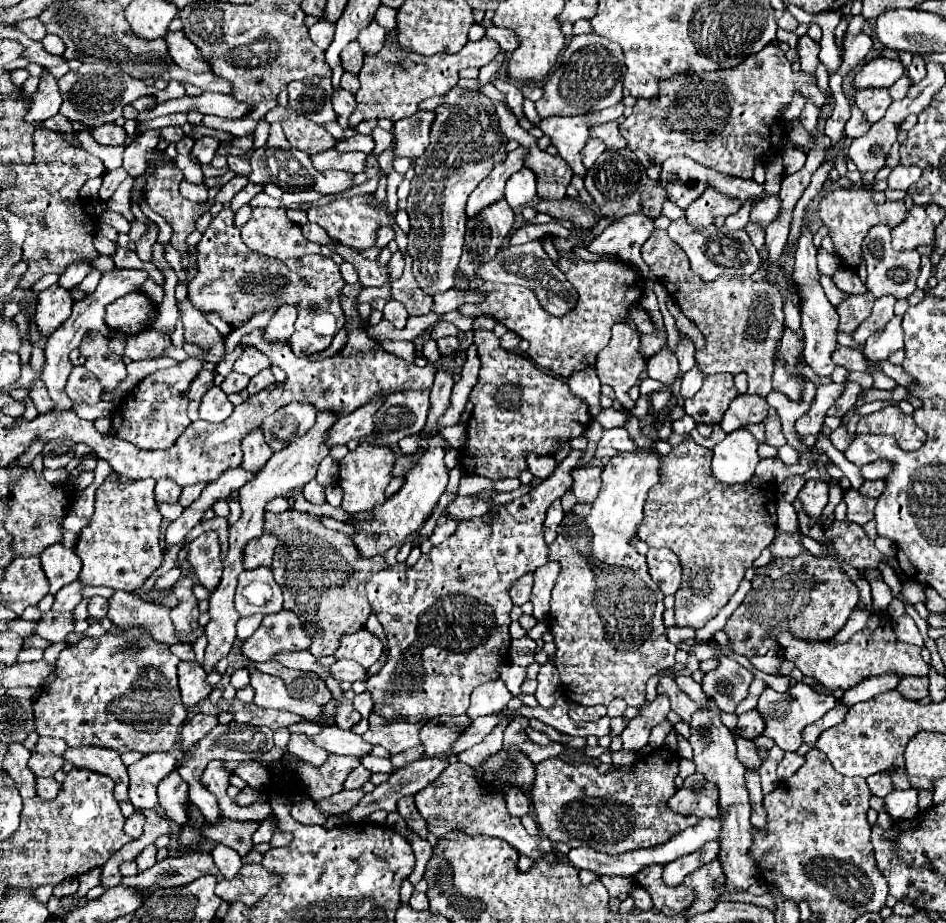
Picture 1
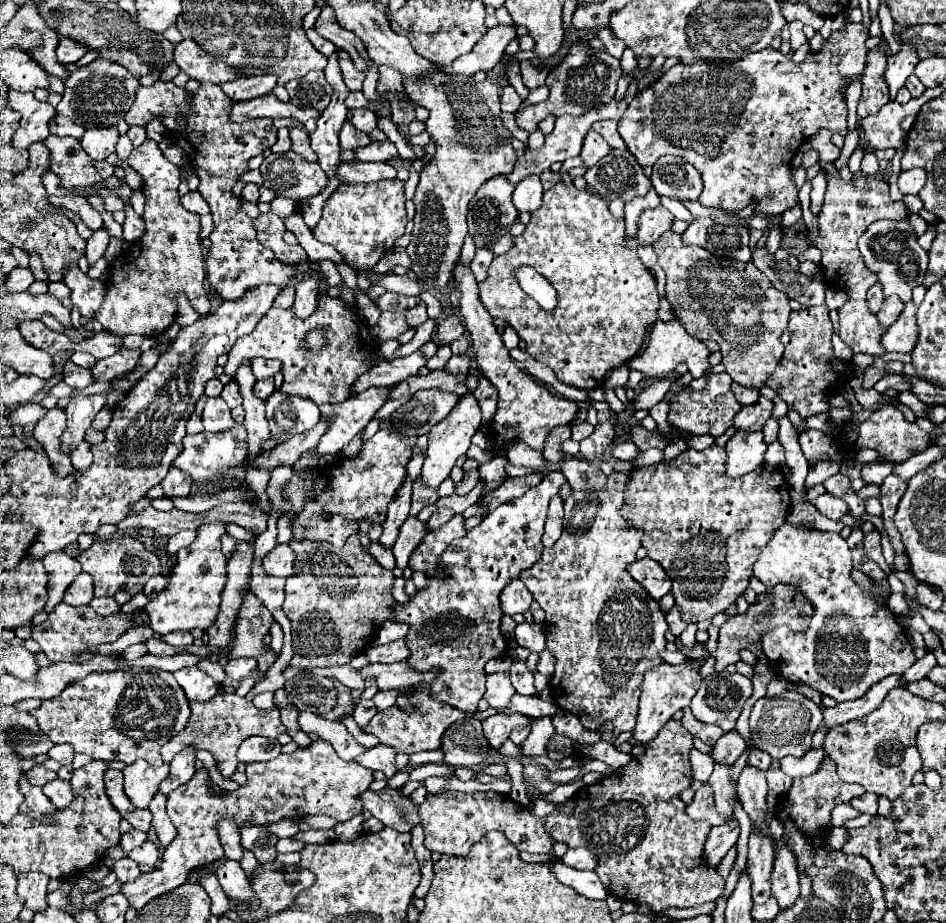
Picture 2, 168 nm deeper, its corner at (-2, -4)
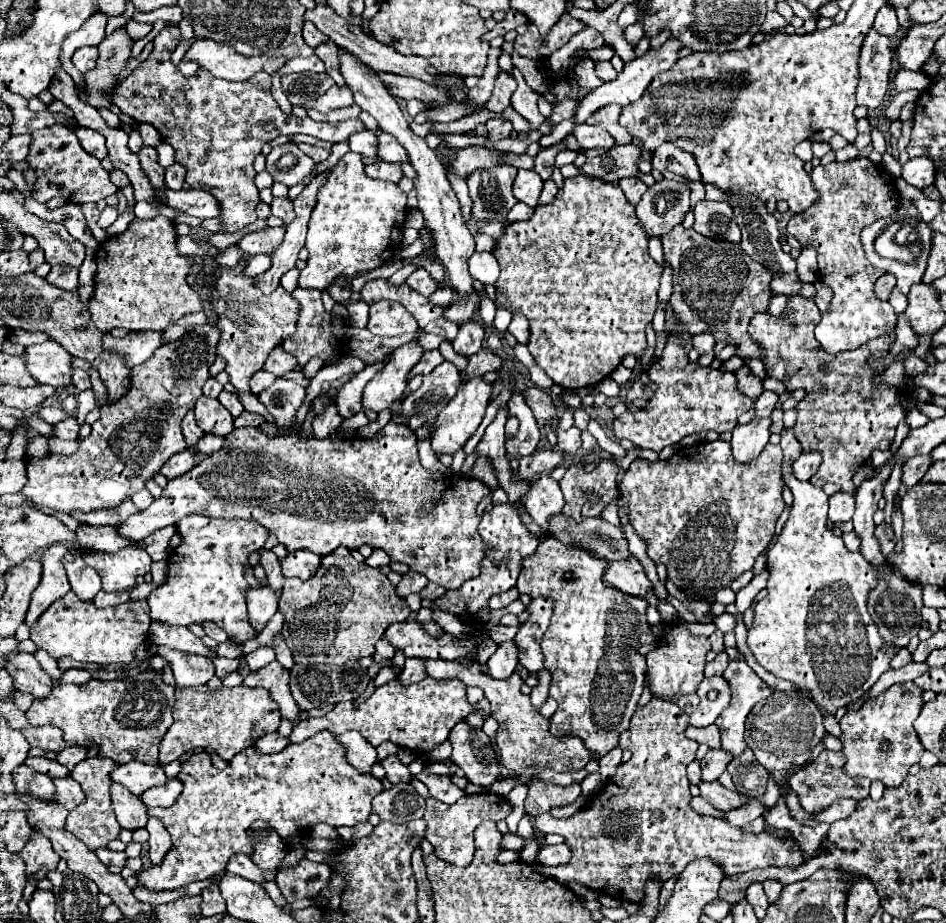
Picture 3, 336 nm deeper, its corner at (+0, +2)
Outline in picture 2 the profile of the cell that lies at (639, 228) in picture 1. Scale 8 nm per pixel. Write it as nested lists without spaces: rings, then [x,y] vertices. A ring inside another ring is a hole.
[[[666,207],[646,209],[640,213],[637,224],[636,239],[630,239],[630,247],[636,249],[638,245],[652,245],[662,233],[670,231],[674,223],[674,215]]]

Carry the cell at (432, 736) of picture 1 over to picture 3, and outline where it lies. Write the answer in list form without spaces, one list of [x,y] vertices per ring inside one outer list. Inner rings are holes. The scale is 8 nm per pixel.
[[[462,719],[452,727],[448,741],[452,743],[450,761],[464,769],[470,783],[488,787],[500,779],[496,751],[492,749],[490,737],[482,729],[470,727],[468,721]]]

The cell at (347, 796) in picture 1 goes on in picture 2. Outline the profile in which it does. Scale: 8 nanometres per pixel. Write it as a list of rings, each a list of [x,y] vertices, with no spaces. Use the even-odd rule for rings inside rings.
[[[386,787],[382,791],[366,791],[362,793],[362,803],[382,825],[400,833],[408,833],[414,825],[420,825],[418,807],[410,797],[402,795],[402,789]]]

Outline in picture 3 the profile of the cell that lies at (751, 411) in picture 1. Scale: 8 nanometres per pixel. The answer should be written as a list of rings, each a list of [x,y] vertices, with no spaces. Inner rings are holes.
[[[764,391],[756,401],[754,401],[754,411],[756,411],[756,417],[770,417],[774,405],[778,401],[778,395],[772,393],[772,391]]]

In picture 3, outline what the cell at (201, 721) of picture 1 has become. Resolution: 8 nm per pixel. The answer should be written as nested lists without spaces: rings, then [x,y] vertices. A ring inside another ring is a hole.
[[[178,777],[168,779],[164,785],[152,787],[142,795],[142,801],[146,803],[146,807],[168,807],[170,803],[174,803],[174,799],[178,799],[178,795],[182,793],[182,781]]]

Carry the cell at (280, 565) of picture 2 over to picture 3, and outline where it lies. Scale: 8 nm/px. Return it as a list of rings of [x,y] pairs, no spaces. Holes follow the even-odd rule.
[[[290,551],[284,559],[280,559],[282,575],[284,577],[298,577],[308,579],[316,573],[316,567],[320,563],[320,555],[314,555],[310,551]]]

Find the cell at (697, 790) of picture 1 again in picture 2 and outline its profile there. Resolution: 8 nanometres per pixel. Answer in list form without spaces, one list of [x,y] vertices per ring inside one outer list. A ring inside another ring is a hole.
[[[706,783],[702,785],[696,795],[694,795],[694,801],[686,807],[686,813],[692,817],[692,819],[706,819],[708,823],[712,825],[722,825],[724,823],[724,817],[720,817],[720,813],[716,813],[716,805],[714,805],[714,793],[712,793],[712,787]]]

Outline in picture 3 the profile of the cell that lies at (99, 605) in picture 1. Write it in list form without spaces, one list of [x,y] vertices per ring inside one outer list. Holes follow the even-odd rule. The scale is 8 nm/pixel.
[[[128,589],[126,591],[118,591],[118,593],[106,593],[106,591],[100,591],[92,601],[96,607],[112,607],[112,605],[120,605],[120,603],[126,603],[128,601]]]

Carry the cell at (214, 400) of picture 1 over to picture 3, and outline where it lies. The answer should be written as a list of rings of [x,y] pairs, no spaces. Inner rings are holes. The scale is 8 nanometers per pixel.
[[[202,395],[196,401],[196,421],[202,431],[214,433],[214,435],[230,435],[234,431],[234,417],[218,399],[212,399],[208,395]]]

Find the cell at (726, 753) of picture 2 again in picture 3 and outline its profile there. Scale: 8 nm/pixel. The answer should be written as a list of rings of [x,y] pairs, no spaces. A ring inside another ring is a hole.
[[[710,749],[706,753],[706,757],[700,761],[702,763],[702,781],[714,781],[718,779],[728,763],[732,761],[732,755],[728,751],[722,751],[722,749]]]

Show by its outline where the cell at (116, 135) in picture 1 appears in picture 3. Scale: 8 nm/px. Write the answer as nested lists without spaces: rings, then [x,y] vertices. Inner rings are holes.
[[[76,127],[76,135],[78,135],[82,147],[90,155],[94,155],[96,159],[104,159],[108,155],[108,151],[106,151],[106,139],[98,131],[88,129],[88,127]]]

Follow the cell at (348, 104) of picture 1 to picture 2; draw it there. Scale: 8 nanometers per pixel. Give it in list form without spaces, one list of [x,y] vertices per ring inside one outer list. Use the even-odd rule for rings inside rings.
[[[346,121],[346,123],[342,125],[342,131],[340,131],[340,145],[342,145],[342,149],[356,151],[356,149],[360,149],[362,145],[370,145],[370,137],[364,135],[364,133],[360,133],[358,129],[354,129],[354,127],[350,125],[350,121]]]

